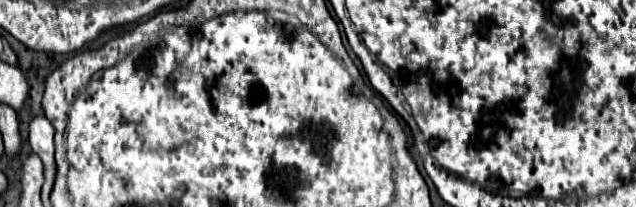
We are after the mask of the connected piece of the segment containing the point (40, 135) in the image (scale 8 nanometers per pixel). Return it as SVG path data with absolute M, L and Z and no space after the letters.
M38 113L30 119L30 147L40 155L44 163L44 179L54 179L56 163L54 163L54 127L44 113Z

